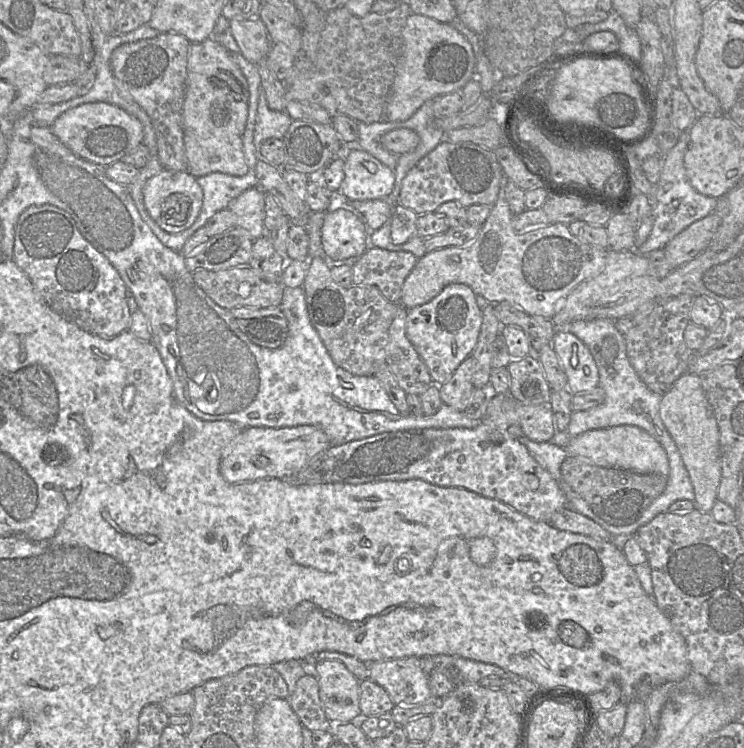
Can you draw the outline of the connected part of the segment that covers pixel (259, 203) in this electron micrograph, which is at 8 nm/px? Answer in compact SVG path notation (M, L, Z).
M256 186L244 191L227 207L236 216L236 226L246 230L254 239L266 235L265 195L266 193Z

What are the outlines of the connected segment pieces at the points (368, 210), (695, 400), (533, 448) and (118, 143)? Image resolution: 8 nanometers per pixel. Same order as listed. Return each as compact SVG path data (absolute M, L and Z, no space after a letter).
M326 188L326 190L331 192L330 209L344 208L346 210L353 212L356 215L360 215L370 231L374 231L380 228L383 224L390 220L393 214L393 205L390 203L390 200L388 199L374 199L364 201L349 200L338 191L333 192L328 188Z
M686 373L662 395L659 407L661 420L676 444L694 489L695 509L710 512L717 501L721 479L719 429L702 388L702 377Z
M521 436L517 440L526 447L533 458L545 469L552 477L561 483L561 465L567 458L565 449L551 442L534 442L526 436Z
M104 102L85 103L67 110L55 120L52 130L75 155L102 166L121 160L143 140L143 127L137 118Z

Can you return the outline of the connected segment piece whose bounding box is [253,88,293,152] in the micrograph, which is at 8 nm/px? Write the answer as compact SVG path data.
M260 90L253 143L259 152L262 142L268 138L283 139L293 120L285 111L272 110L264 91Z

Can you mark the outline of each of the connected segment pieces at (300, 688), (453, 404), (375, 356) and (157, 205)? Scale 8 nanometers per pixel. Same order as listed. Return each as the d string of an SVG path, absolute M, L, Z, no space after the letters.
M302 676L297 682L294 693L289 695L288 701L303 727L311 732L332 731L333 724L325 715L316 677Z
M467 357L444 384L438 385L441 401L458 412L465 412L474 386L472 384L473 358Z
M310 257L302 285L308 314L333 362L356 376L373 376L374 365L383 364L389 343L389 327L402 307L384 298L374 286L343 288L331 277L331 267L324 257Z
M163 169L151 177L143 187L144 206L164 231L178 234L190 228L196 221L203 204L203 190L197 178L187 171L173 171Z

